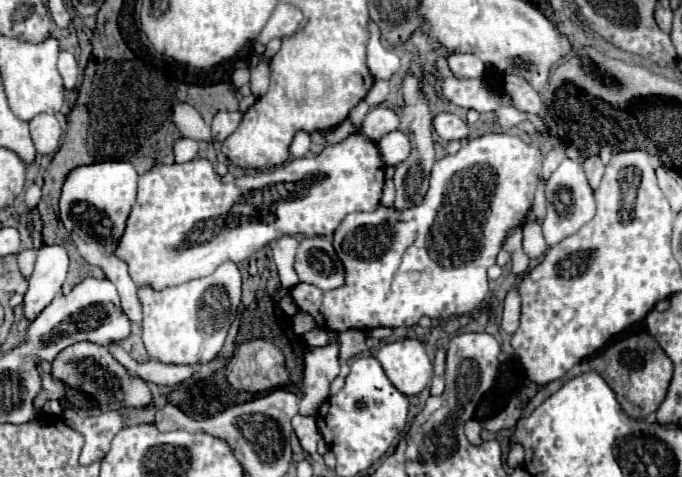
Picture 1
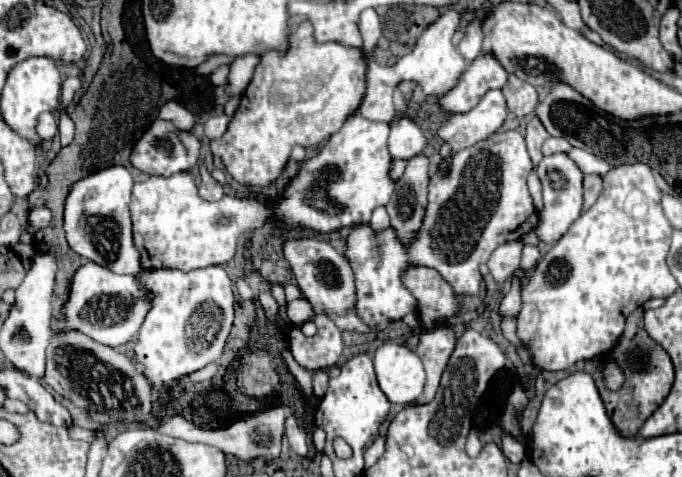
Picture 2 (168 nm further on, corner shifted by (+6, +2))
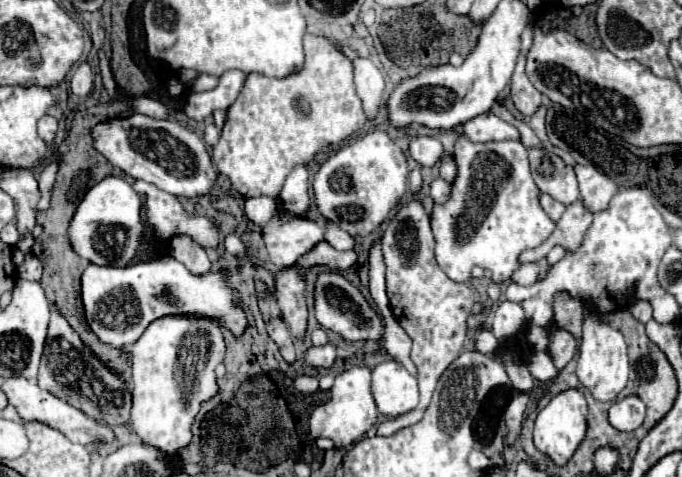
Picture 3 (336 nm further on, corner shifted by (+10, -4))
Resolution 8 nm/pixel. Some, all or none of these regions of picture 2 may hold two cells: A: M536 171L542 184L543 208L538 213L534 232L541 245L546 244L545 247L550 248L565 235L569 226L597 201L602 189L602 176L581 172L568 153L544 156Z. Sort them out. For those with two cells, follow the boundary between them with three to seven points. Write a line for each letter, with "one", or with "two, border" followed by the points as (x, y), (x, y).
A: two, border (584, 174), (582, 178), (584, 210)

